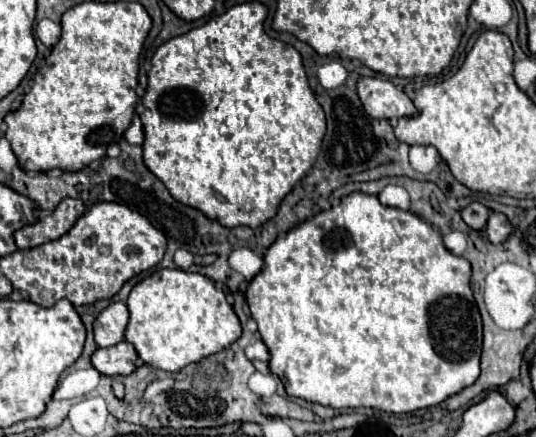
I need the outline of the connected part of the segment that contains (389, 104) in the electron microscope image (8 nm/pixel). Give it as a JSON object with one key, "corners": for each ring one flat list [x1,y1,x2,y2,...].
{"corners":[[362,77,358,79,358,95,364,105,364,111,374,119,392,119,392,117,412,117,416,107,410,97,392,85,388,79]]}

